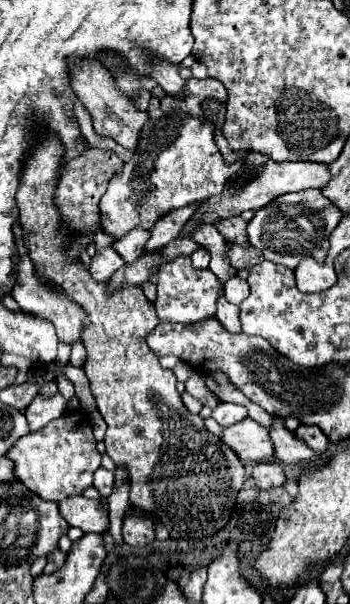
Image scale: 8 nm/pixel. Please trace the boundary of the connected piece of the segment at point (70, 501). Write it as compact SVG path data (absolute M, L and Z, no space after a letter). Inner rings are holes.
M86 496L64 498L60 502L60 514L62 518L66 518L70 526L82 528L84 532L102 534L110 526L108 508L102 506L102 498L98 500L90 500Z

